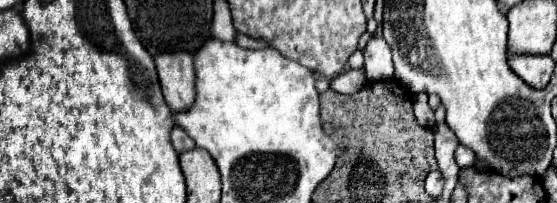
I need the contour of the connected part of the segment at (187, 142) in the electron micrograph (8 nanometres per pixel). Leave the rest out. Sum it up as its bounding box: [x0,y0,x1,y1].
[172,126,196,152]

